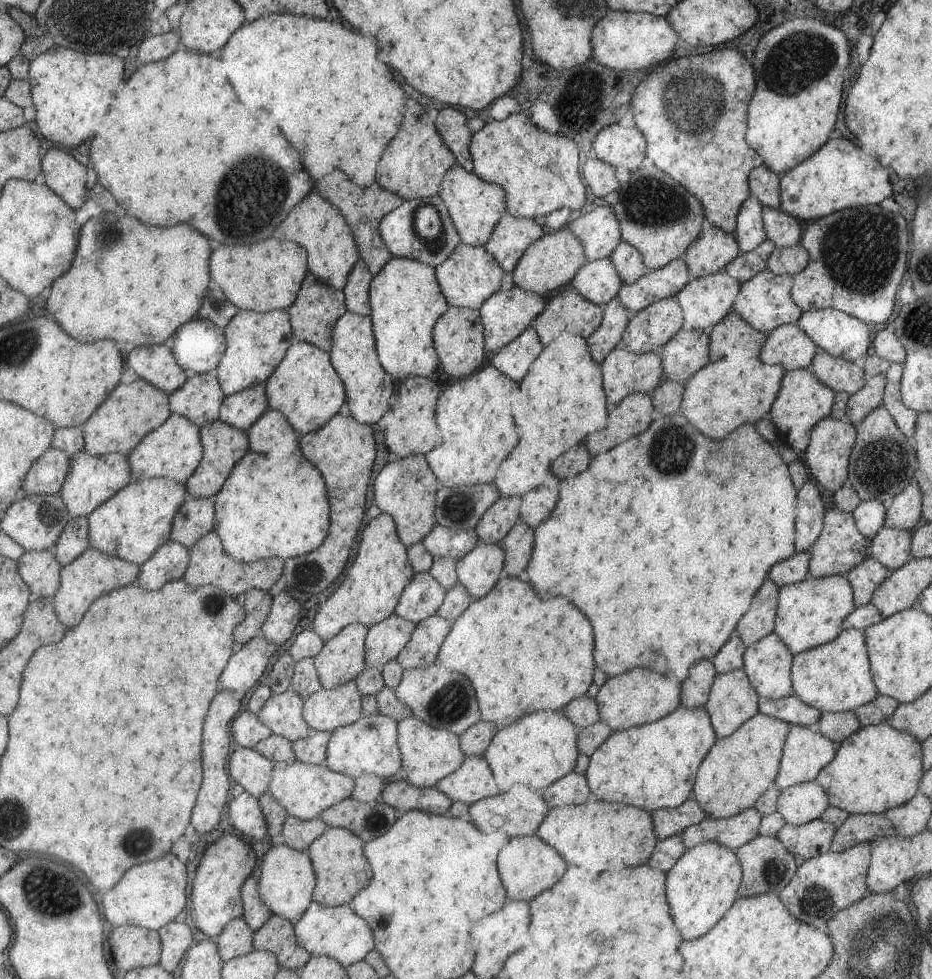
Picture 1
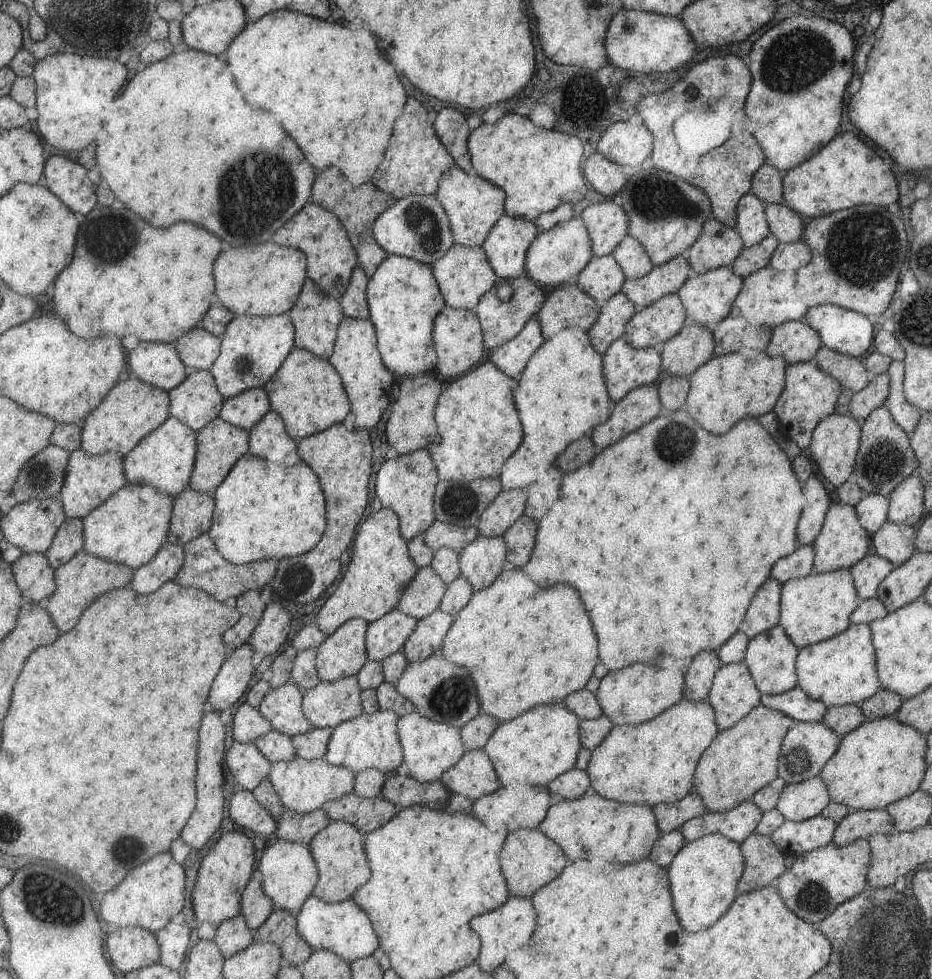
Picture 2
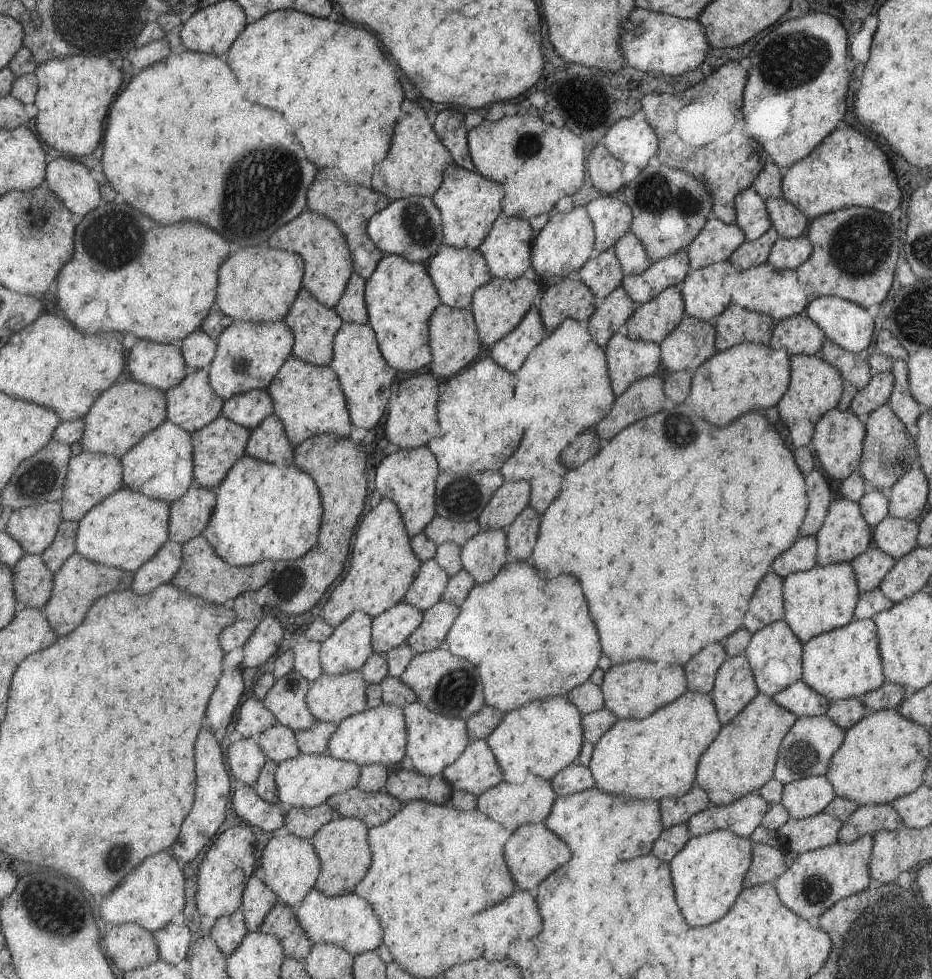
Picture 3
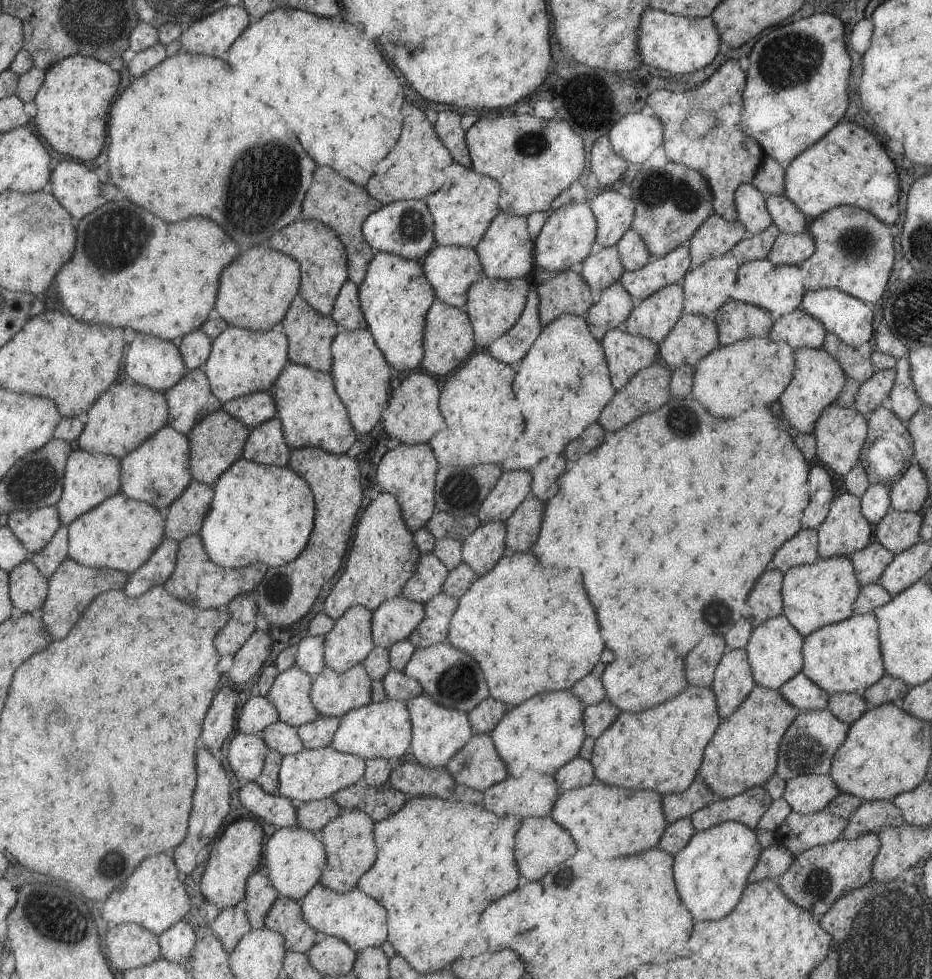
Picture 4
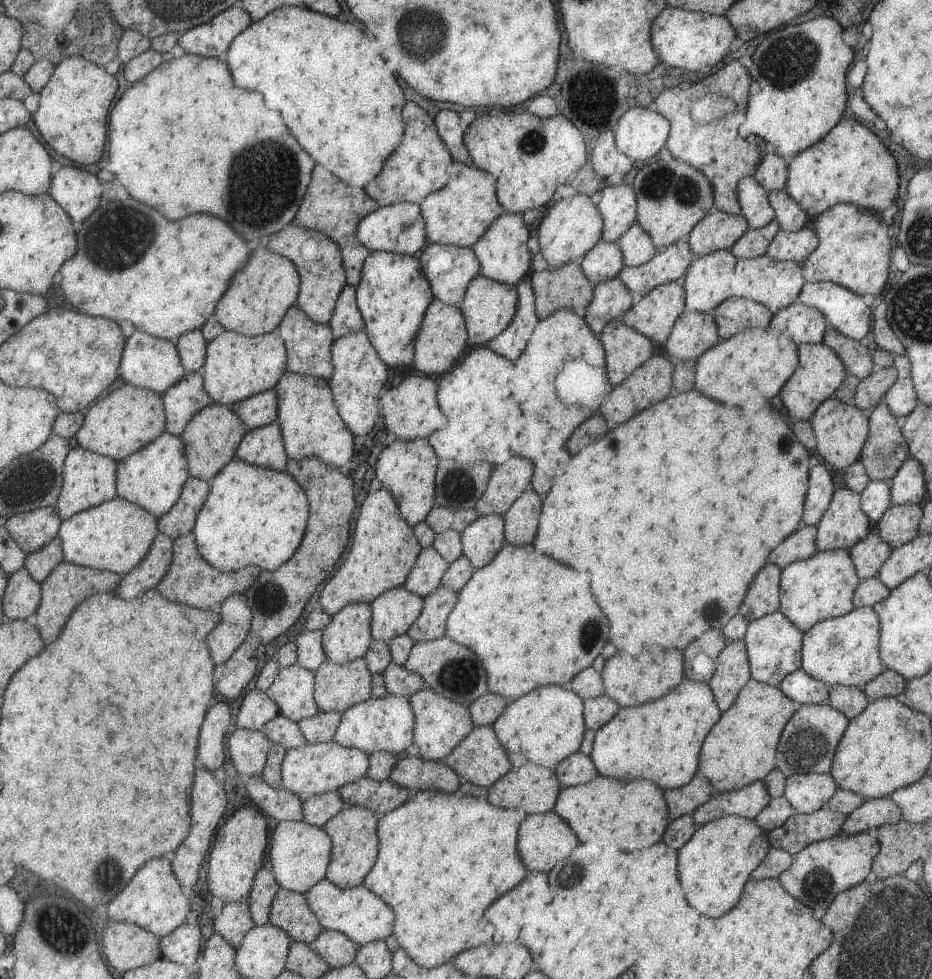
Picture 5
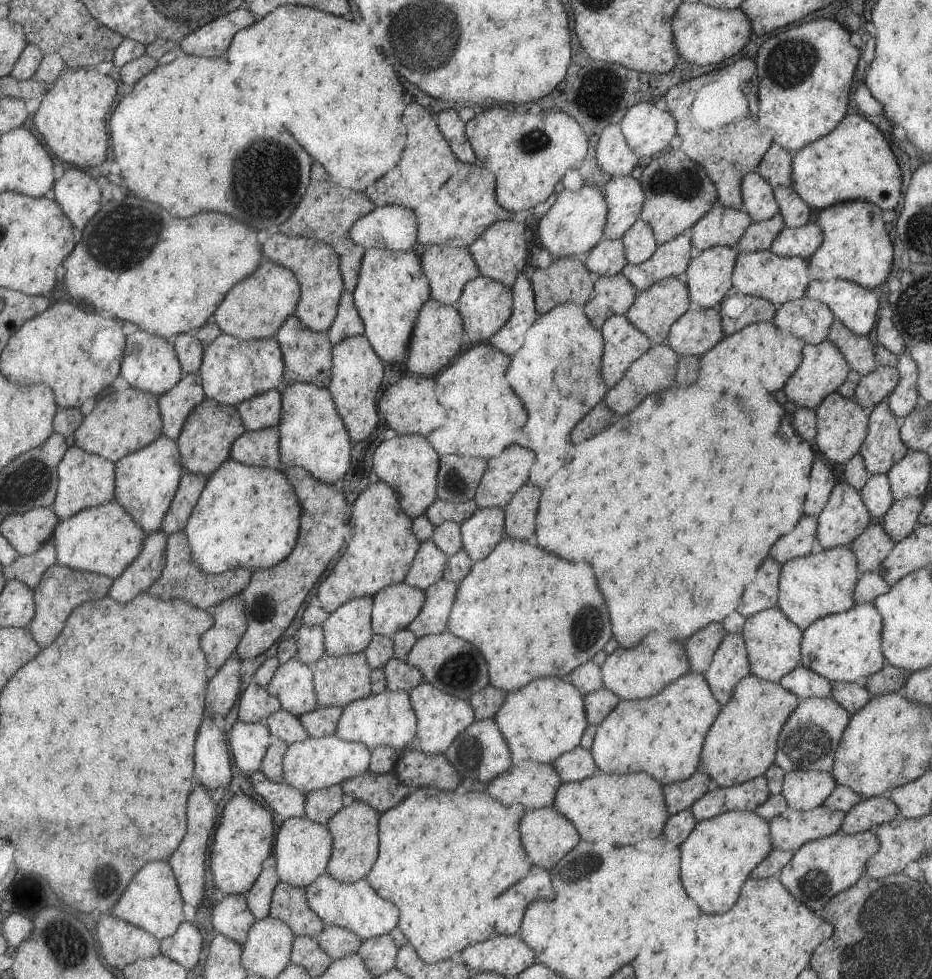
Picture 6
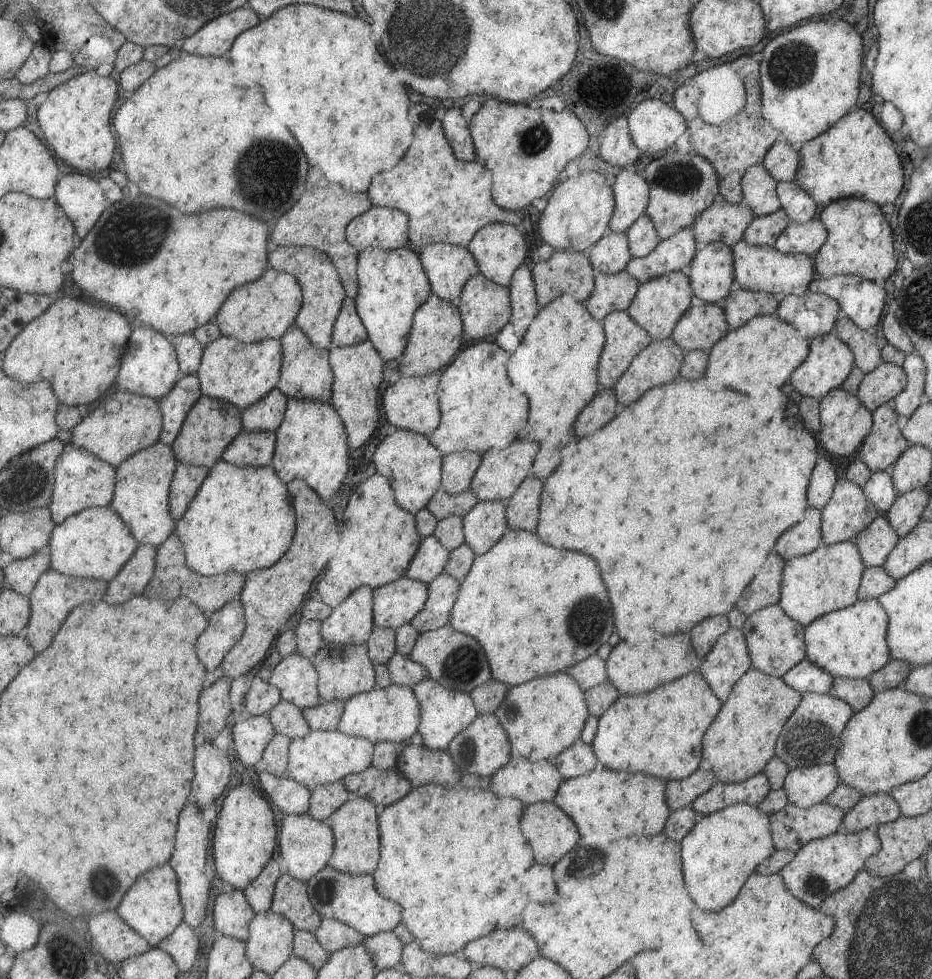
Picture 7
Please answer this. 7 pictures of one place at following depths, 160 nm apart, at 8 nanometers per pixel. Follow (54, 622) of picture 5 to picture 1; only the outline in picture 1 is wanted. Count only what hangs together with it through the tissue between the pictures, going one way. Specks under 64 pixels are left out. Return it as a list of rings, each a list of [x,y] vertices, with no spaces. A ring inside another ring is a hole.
[[[91,546],[76,561],[65,565],[61,576],[61,586],[54,598],[54,605],[61,622],[64,622],[68,629],[72,629],[73,626],[81,624],[83,616],[98,598],[139,582],[140,566]]]

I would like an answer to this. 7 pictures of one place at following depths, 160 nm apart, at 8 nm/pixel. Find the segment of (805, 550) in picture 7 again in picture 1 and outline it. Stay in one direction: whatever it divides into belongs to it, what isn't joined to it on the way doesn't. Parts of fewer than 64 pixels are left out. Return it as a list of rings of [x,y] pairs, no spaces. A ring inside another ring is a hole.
[[[809,551],[794,553],[790,558],[771,566],[769,579],[777,587],[805,581],[810,578],[809,560]]]

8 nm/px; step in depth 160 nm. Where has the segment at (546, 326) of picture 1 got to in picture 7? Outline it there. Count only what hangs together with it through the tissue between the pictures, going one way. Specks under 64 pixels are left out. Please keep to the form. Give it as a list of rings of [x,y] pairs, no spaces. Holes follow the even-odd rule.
[[[555,249],[551,258],[530,267],[538,308],[549,304],[556,296],[567,293],[580,303],[594,289],[592,266],[583,253]]]

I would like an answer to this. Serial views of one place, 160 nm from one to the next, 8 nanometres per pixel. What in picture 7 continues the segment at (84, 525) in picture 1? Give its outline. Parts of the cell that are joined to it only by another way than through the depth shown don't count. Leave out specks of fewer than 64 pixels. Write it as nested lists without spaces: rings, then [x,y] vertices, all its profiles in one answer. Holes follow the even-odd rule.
[[[35,553],[29,558],[14,559],[4,568],[7,587],[30,597],[40,578],[51,568],[51,554]]]

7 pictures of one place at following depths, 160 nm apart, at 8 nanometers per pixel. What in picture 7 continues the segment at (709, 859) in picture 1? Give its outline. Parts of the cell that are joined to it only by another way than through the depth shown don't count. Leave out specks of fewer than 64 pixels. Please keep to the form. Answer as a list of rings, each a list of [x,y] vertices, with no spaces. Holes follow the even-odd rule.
[[[737,803],[698,817],[678,842],[683,862],[683,882],[691,900],[701,910],[721,910],[737,893],[754,868],[774,850],[768,814],[759,807]]]

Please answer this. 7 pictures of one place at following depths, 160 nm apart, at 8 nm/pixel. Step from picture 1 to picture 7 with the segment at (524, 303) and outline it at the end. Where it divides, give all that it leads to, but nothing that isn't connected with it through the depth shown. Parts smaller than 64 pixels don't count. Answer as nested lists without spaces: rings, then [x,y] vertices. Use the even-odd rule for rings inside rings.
[[[481,273],[465,281],[456,304],[462,320],[463,334],[467,339],[481,340],[493,336],[509,322],[511,309],[508,287],[490,281]]]

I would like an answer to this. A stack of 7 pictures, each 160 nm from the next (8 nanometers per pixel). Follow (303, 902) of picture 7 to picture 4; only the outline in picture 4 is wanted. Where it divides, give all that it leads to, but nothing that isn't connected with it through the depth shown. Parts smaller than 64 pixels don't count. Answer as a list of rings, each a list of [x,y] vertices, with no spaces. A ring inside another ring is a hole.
[[[278,896],[269,910],[265,927],[284,937],[289,952],[304,955],[318,937],[317,932],[304,921],[300,903],[284,896]]]

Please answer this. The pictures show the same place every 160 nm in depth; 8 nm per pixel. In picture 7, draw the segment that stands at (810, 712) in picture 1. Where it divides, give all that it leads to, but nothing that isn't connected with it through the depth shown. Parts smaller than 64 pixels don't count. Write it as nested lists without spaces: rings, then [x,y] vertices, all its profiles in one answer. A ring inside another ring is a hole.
[[[805,658],[792,666],[781,677],[781,680],[800,693],[828,694],[832,689],[832,680],[834,678],[815,666],[809,659]]]

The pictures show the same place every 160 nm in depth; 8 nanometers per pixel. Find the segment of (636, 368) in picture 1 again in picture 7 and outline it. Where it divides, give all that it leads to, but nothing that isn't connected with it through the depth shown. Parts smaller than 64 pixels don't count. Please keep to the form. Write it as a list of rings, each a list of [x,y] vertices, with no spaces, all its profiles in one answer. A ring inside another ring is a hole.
[[[611,311],[601,321],[604,345],[596,375],[599,388],[612,389],[617,379],[652,338],[626,311]]]

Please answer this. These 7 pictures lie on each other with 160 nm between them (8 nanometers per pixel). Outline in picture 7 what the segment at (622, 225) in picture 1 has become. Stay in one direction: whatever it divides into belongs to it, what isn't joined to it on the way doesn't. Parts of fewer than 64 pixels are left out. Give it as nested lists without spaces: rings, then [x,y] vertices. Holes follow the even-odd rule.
[[[667,150],[663,156],[651,160],[641,171],[648,188],[644,214],[653,223],[660,241],[693,224],[698,214],[713,202],[719,192],[718,178],[713,165],[691,150],[688,153]]]

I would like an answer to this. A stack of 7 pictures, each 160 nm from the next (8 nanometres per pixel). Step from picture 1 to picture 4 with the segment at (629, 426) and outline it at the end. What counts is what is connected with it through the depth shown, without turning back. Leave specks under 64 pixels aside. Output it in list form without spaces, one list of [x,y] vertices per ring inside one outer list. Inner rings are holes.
[[[659,362],[638,370],[621,390],[615,391],[613,398],[610,398],[610,401],[601,410],[597,424],[603,426],[603,430],[613,432],[629,424],[638,416],[653,412],[663,406],[671,397],[669,386],[671,373],[672,370],[667,366],[663,367],[663,364],[659,364]]]

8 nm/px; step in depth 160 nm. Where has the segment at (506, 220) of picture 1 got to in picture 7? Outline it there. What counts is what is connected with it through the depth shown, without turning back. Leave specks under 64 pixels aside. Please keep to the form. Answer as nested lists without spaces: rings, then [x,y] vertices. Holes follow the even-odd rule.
[[[500,222],[483,225],[473,235],[473,238],[470,238],[466,249],[477,261],[479,273],[504,287],[509,286],[513,271],[523,264],[525,254],[527,254],[527,246],[525,246],[521,228]]]

